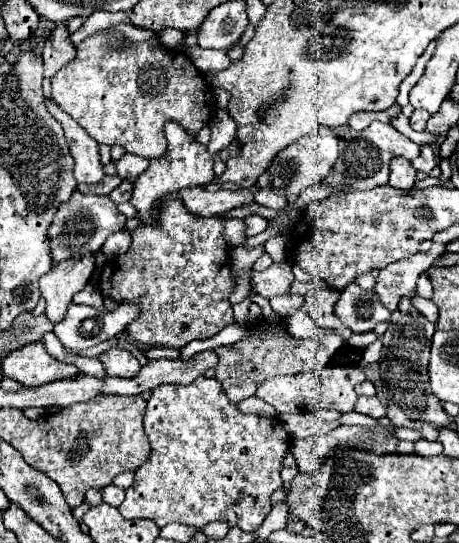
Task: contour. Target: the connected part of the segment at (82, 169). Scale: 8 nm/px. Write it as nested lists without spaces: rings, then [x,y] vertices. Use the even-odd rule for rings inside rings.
[[[46,101],[48,111],[52,113],[54,119],[58,119],[64,127],[66,141],[70,147],[70,153],[76,161],[74,165],[74,177],[78,183],[100,183],[104,179],[104,165],[100,163],[100,153],[98,153],[98,143],[88,137],[88,133],[60,107],[56,107],[54,101]]]

